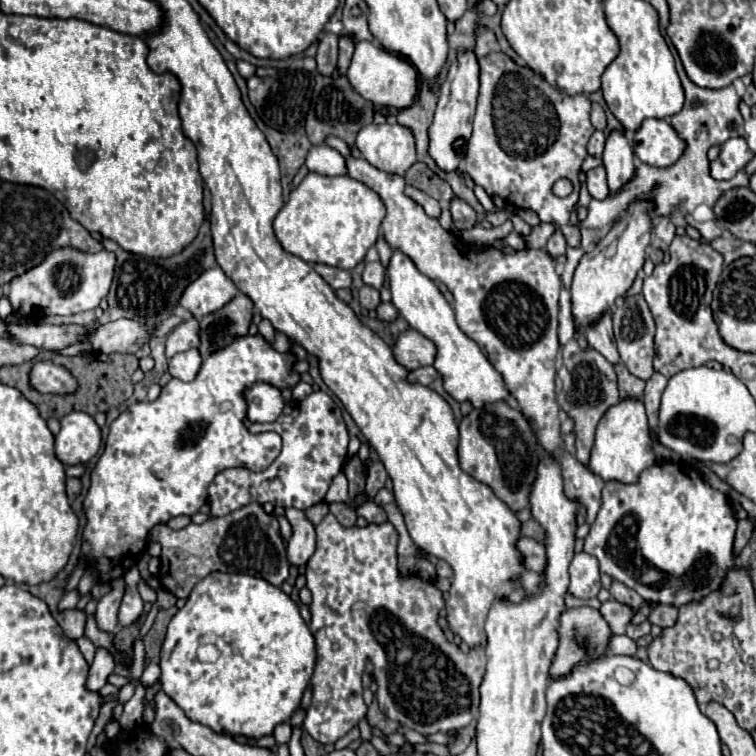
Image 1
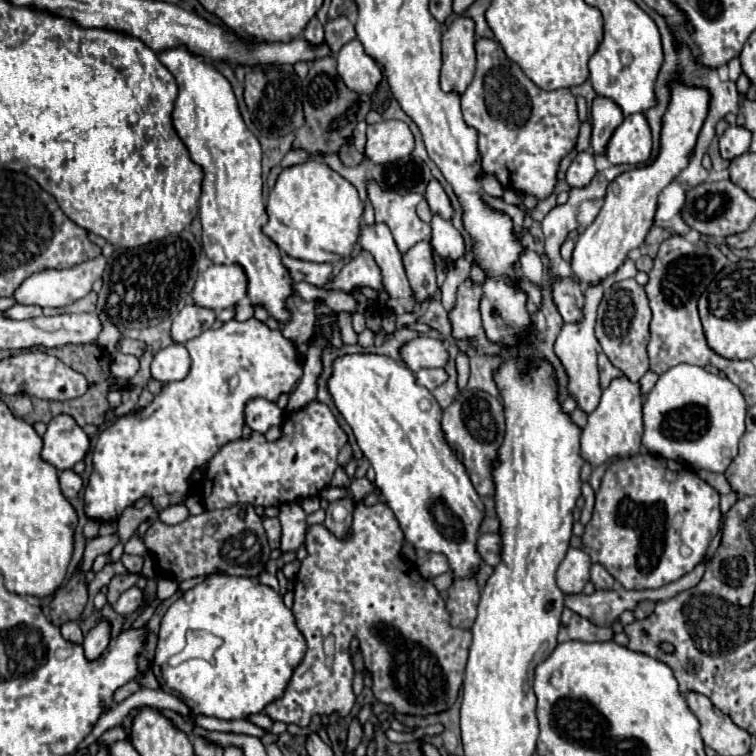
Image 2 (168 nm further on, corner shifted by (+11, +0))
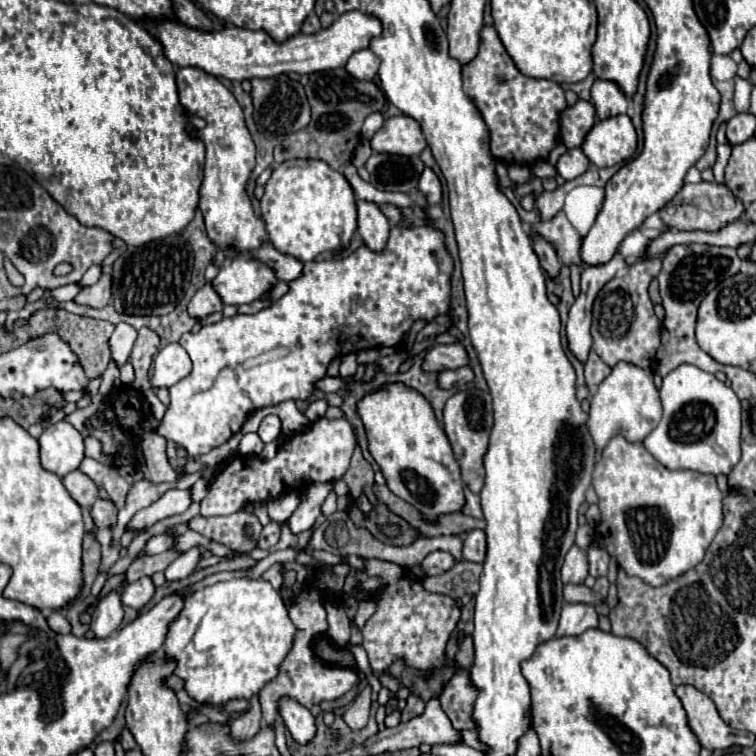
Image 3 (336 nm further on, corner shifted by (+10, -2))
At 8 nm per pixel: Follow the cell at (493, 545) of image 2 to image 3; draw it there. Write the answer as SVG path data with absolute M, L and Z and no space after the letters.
M471 530L471 532L465 536L463 556L465 556L465 560L469 560L469 562L483 564L483 560L485 560L485 532L483 532L483 530Z

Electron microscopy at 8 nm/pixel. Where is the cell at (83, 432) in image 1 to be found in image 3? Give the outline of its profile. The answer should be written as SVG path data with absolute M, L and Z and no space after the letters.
M69 422L47 426L39 436L39 446L43 468L61 478L77 470L81 460L85 458L83 436Z

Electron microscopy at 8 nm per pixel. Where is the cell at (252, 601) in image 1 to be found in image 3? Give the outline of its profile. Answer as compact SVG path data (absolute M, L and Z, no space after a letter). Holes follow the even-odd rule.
M233 578L227 582L217 582L213 586L207 586L195 594L191 594L185 604L181 614L169 624L165 644L163 644L163 654L167 660L175 660L177 666L173 670L175 676L183 680L185 692L199 704L225 704L235 698L253 698L253 694L261 692L261 686L277 674L277 666L285 660L285 654L289 654L289 646L293 646L293 634L297 628L293 622L289 622L287 608L283 604L283 598L279 592L265 580L253 580L253 578ZM205 634L207 640L213 640L213 646L207 650L209 654L209 664L205 668L187 668L181 666L181 650L189 644L195 642L195 638Z

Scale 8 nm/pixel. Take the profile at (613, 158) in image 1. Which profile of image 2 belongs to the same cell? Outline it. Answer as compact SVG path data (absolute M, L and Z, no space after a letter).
M596 96L592 102L592 150L596 156L604 154L604 144L608 144L608 136L622 124L624 114L620 106L606 98L606 96Z

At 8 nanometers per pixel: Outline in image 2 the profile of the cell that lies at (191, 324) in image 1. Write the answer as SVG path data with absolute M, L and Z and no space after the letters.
M186 304L172 322L172 338L174 342L182 344L192 336L198 336L200 332L212 328L214 322L216 322L214 310L198 304Z

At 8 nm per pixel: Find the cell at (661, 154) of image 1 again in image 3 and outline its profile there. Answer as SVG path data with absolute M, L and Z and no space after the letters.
M627 114L597 122L583 142L583 152L591 164L615 166L629 160L637 150L637 132Z

